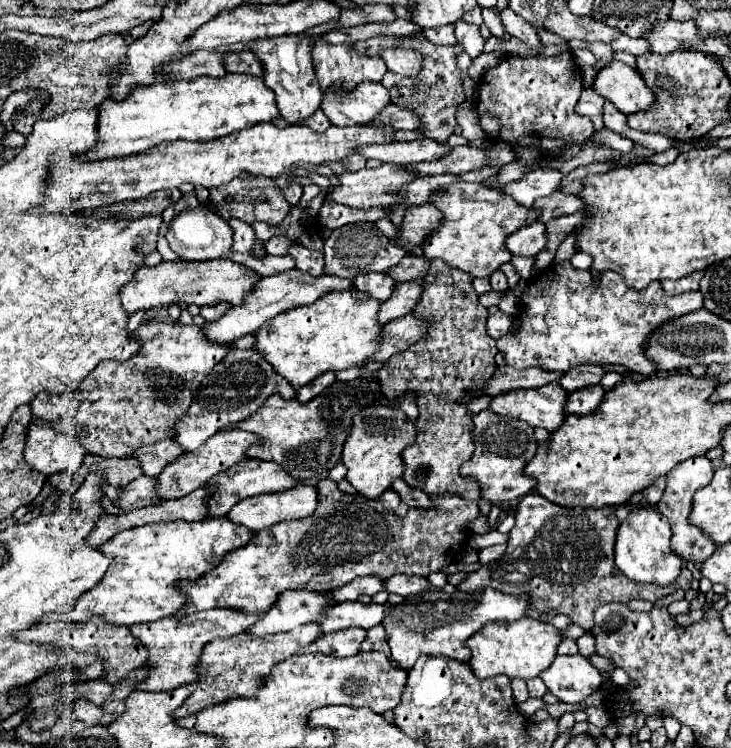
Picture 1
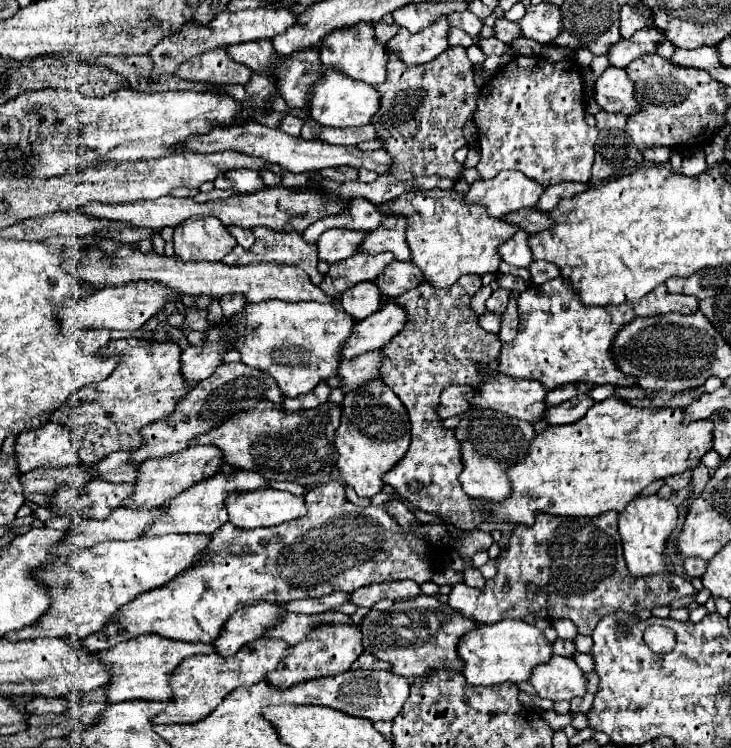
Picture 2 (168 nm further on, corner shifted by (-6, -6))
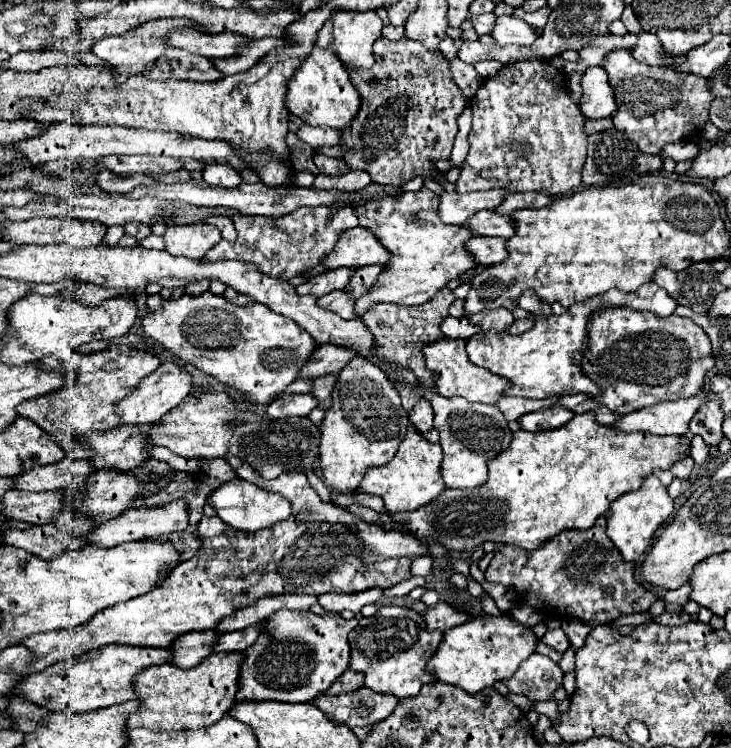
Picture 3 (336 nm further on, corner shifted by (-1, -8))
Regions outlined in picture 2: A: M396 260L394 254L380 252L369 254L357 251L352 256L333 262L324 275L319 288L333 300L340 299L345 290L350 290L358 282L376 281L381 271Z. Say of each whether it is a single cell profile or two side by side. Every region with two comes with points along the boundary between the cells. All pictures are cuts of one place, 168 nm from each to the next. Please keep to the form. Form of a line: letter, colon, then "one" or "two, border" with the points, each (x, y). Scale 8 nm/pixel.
A: one

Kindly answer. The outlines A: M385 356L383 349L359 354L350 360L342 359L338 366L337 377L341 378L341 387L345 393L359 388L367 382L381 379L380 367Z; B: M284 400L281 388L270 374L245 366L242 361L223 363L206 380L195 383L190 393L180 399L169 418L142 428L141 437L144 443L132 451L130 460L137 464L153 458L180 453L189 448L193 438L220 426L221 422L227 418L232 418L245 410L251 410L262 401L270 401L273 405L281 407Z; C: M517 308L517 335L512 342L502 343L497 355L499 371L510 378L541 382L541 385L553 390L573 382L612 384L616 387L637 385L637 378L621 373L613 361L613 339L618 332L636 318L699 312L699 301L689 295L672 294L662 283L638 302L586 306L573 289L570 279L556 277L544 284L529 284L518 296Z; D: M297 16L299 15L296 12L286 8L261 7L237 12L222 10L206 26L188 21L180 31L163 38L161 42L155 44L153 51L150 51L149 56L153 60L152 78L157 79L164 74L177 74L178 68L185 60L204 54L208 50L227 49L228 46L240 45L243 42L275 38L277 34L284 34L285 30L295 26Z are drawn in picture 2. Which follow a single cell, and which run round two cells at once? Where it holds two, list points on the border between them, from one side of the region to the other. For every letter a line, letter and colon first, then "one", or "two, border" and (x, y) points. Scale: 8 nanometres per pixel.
A: one
B: one
C: one
D: one

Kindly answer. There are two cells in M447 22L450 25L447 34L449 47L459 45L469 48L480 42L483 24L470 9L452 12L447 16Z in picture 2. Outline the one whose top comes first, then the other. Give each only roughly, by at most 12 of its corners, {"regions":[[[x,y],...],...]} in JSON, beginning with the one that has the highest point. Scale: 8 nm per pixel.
{"regions":[[[470,9],[447,16],[450,27],[480,42],[483,24]],[[450,27],[449,47],[476,44],[472,37],[459,28]]]}

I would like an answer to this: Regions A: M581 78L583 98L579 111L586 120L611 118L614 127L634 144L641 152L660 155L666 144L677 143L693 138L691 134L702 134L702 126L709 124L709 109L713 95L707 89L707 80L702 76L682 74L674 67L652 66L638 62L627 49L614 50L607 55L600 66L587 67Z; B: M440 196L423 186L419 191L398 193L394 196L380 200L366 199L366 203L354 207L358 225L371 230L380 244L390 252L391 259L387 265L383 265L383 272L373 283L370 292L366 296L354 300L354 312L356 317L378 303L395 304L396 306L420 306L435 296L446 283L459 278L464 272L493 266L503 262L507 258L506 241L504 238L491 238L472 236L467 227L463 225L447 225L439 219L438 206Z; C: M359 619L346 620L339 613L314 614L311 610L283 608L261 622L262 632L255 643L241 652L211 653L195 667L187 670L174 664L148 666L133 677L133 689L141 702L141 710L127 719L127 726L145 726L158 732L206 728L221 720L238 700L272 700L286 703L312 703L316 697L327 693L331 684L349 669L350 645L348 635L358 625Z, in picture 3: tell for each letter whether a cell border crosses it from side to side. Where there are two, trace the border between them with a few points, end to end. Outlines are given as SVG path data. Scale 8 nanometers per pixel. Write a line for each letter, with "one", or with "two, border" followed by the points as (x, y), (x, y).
A: two, border (600, 66), (606, 73), (616, 104), (616, 109), (610, 117)
B: two, border (472, 237), (464, 244), (464, 249), (474, 259), (477, 268)
C: two, border (242, 653), (243, 656), (239, 664), (237, 678), (237, 690), (234, 693), (236, 700)

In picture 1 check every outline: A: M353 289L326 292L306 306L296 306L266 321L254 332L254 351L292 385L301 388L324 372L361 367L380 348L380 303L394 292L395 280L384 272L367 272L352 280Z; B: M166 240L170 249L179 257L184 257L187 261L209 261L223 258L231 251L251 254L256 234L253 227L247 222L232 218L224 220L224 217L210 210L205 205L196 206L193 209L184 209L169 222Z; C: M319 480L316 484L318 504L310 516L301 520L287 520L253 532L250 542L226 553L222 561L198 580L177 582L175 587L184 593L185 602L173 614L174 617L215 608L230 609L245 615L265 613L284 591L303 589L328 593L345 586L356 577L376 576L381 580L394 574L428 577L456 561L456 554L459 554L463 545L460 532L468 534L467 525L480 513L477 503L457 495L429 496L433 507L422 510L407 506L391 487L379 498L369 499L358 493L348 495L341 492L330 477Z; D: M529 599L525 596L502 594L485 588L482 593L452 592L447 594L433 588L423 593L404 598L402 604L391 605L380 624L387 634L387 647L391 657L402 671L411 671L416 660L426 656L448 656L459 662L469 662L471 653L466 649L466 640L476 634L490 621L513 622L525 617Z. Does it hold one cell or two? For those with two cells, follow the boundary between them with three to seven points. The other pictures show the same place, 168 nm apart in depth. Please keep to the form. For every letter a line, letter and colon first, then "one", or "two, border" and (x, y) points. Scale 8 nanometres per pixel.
A: two, border (353, 289), (355, 288), (365, 296), (381, 302)
B: two, border (228, 221), (232, 231), (232, 250)
C: one
D: one

